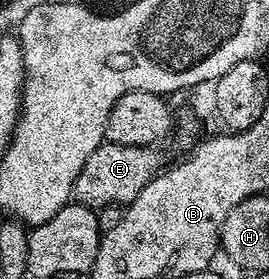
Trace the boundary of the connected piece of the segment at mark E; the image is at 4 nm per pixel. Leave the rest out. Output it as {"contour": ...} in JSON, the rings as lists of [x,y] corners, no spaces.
{"contour":[[[103,142],[85,161],[73,188],[74,202],[84,203],[92,209],[102,209],[132,203],[149,185],[151,178],[159,174],[158,150],[155,147],[134,147]]]}

